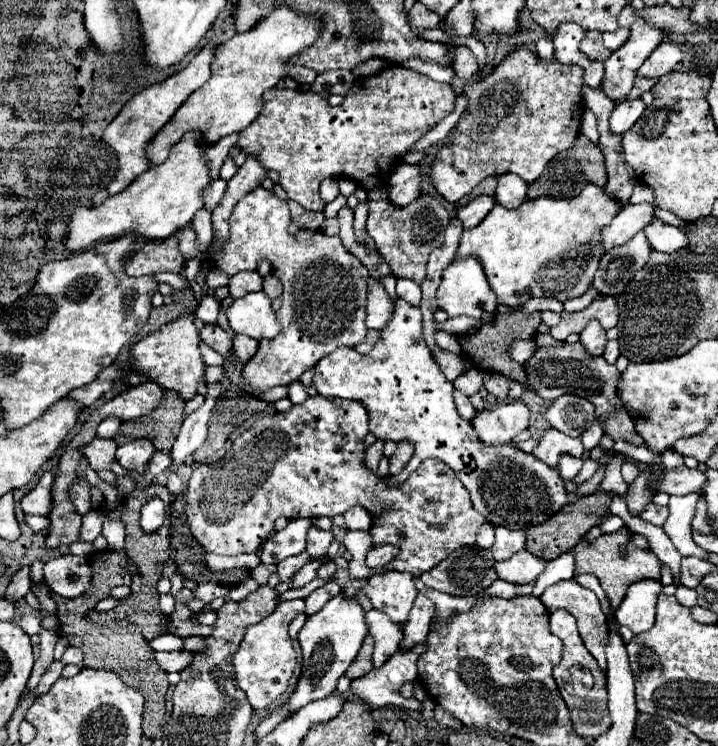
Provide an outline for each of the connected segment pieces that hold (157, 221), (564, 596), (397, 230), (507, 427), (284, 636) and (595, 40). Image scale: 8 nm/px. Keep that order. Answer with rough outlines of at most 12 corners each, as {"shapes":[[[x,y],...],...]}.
{"shapes":[[[186,135],[102,205],[74,209],[66,249],[186,227],[210,185]],[[574,579],[546,587],[546,609],[574,615],[584,647],[606,671],[606,615]],[[430,195],[368,203],[368,233],[394,277],[422,285],[448,211]],[[522,399],[476,413],[472,425],[488,445],[510,443],[528,427]],[[302,599],[246,629],[232,657],[254,711],[288,689],[296,653],[288,625]],[[588,31],[580,51],[592,61],[606,61],[612,51],[604,47],[598,31]]]}

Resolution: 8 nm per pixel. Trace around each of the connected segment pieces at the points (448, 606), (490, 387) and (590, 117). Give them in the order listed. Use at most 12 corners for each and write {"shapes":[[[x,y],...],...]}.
{"shapes":[[[414,577],[416,587],[436,603],[436,617],[448,621],[456,613],[470,611],[478,597],[452,597],[428,589]],[[484,373],[484,387],[498,401],[508,397],[508,377]],[[590,109],[582,115],[580,133],[590,141],[600,139],[596,117]]]}

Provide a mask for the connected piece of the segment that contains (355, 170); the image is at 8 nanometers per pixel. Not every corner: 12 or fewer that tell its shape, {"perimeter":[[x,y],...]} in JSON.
{"perimeter":[[390,65],[342,105],[268,89],[236,147],[323,211],[452,113],[448,83]]}

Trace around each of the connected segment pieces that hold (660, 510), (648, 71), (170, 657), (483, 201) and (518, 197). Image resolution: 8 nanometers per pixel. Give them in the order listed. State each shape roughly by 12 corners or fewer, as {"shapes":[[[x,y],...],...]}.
{"shapes":[[[648,503],[638,517],[662,527],[668,509]],[[664,41],[642,63],[638,77],[662,77],[682,61],[678,45]],[[188,651],[154,653],[166,673],[180,671],[192,661]],[[478,197],[458,207],[464,229],[476,227],[496,205],[492,197]],[[500,175],[496,201],[516,209],[526,201],[528,183]]]}

